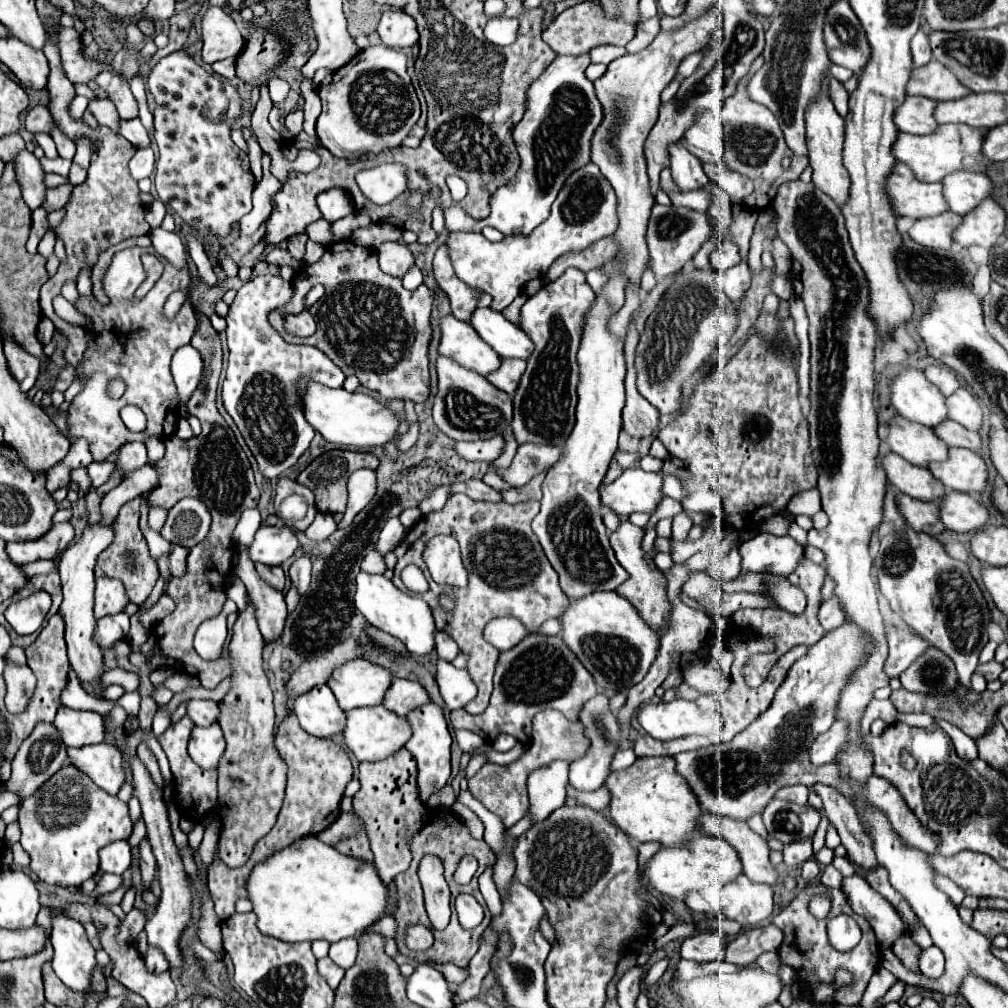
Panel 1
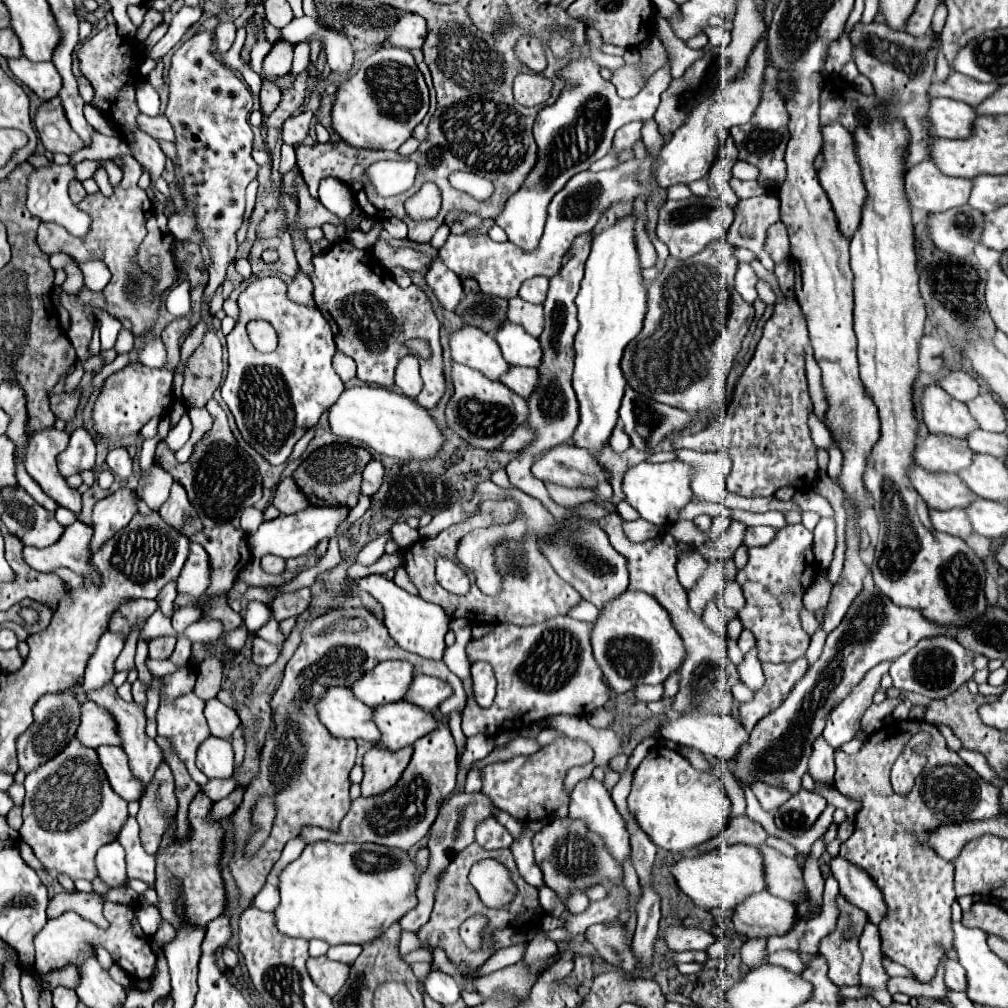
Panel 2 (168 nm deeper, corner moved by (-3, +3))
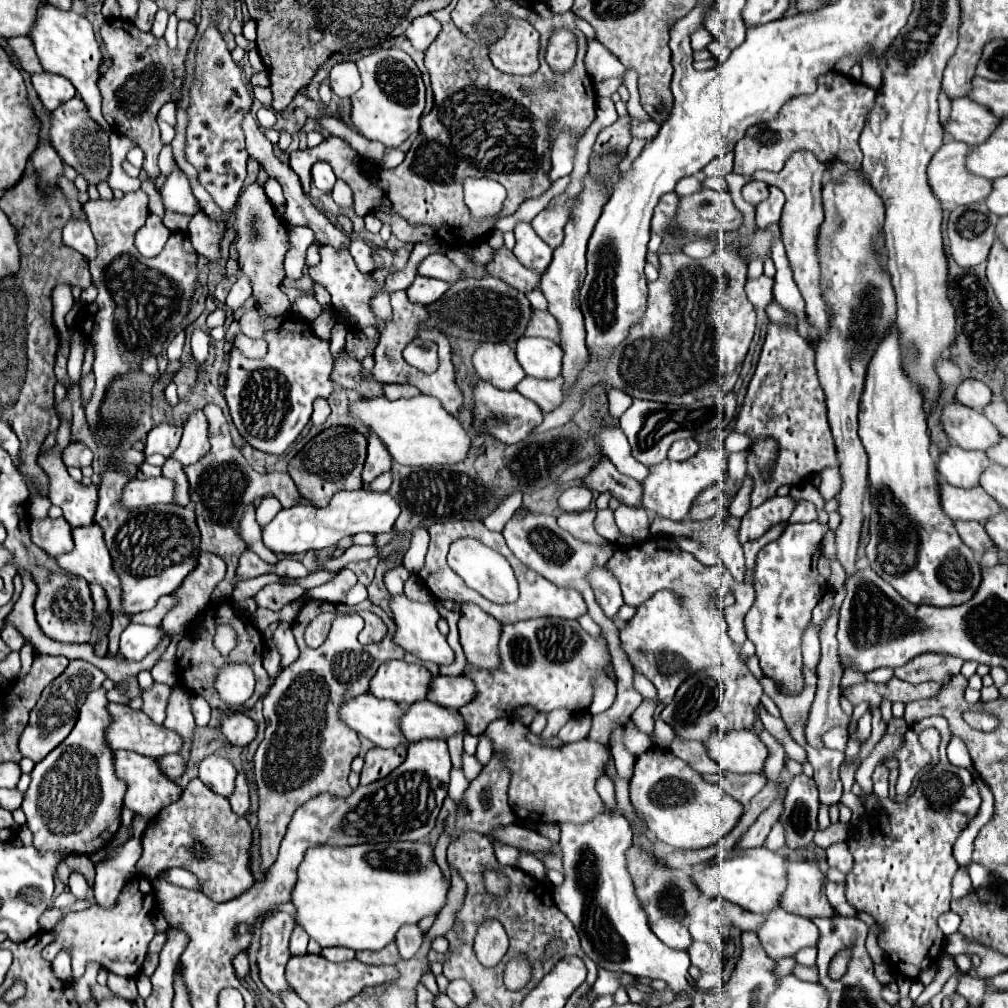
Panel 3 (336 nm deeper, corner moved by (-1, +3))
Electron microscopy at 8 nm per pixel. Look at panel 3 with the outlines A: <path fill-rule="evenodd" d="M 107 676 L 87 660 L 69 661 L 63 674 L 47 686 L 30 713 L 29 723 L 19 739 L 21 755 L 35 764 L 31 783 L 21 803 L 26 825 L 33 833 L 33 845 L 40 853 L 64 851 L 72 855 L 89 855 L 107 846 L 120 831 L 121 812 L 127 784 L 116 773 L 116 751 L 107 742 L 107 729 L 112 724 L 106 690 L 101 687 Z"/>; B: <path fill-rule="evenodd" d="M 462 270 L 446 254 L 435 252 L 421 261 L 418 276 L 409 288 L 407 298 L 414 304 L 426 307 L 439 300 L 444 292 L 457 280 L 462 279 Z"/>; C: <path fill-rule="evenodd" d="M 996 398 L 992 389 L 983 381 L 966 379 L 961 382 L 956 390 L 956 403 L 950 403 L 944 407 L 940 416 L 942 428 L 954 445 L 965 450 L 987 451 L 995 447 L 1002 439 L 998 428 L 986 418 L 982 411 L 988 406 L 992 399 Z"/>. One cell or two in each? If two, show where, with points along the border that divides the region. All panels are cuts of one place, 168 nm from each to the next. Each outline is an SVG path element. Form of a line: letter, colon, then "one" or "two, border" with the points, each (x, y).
A: two, border (100, 687), (95, 688), (83, 700), (70, 732), (36, 763)
B: two, border (418, 275), (434, 277), (451, 284)
C: two, border (957, 402), (969, 407), (981, 411)

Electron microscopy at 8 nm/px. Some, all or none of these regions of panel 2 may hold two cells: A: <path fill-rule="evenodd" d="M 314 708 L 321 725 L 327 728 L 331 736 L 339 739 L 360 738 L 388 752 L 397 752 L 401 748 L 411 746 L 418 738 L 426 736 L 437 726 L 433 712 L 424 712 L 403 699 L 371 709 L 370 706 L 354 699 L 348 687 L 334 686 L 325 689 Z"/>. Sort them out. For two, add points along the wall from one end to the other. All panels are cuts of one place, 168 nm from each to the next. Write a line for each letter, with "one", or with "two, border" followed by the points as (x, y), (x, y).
A: two, border (372, 709), (371, 720), (379, 733), (374, 742)

